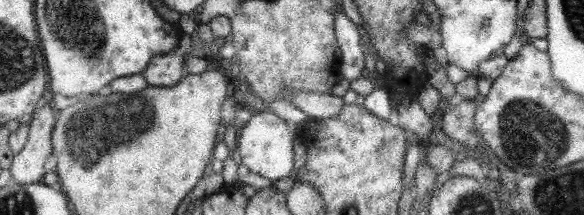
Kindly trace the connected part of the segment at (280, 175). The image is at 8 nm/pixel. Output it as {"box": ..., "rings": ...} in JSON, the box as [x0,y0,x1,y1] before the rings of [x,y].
{"box":[236,111,296,183],"rings":[[[256,111],[241,129],[236,146],[240,161],[251,174],[258,175],[272,183],[288,177],[292,171],[292,142],[296,135],[292,126],[278,118],[271,111]]]}

